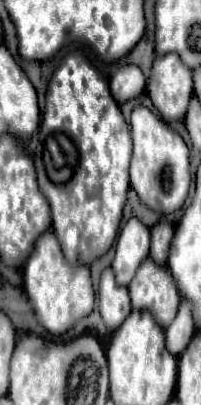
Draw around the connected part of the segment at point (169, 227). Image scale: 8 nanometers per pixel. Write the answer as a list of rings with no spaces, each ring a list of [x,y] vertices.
[[[161,220],[151,228],[151,254],[149,256],[161,266],[167,262],[171,238],[173,238],[173,224],[171,222]]]

